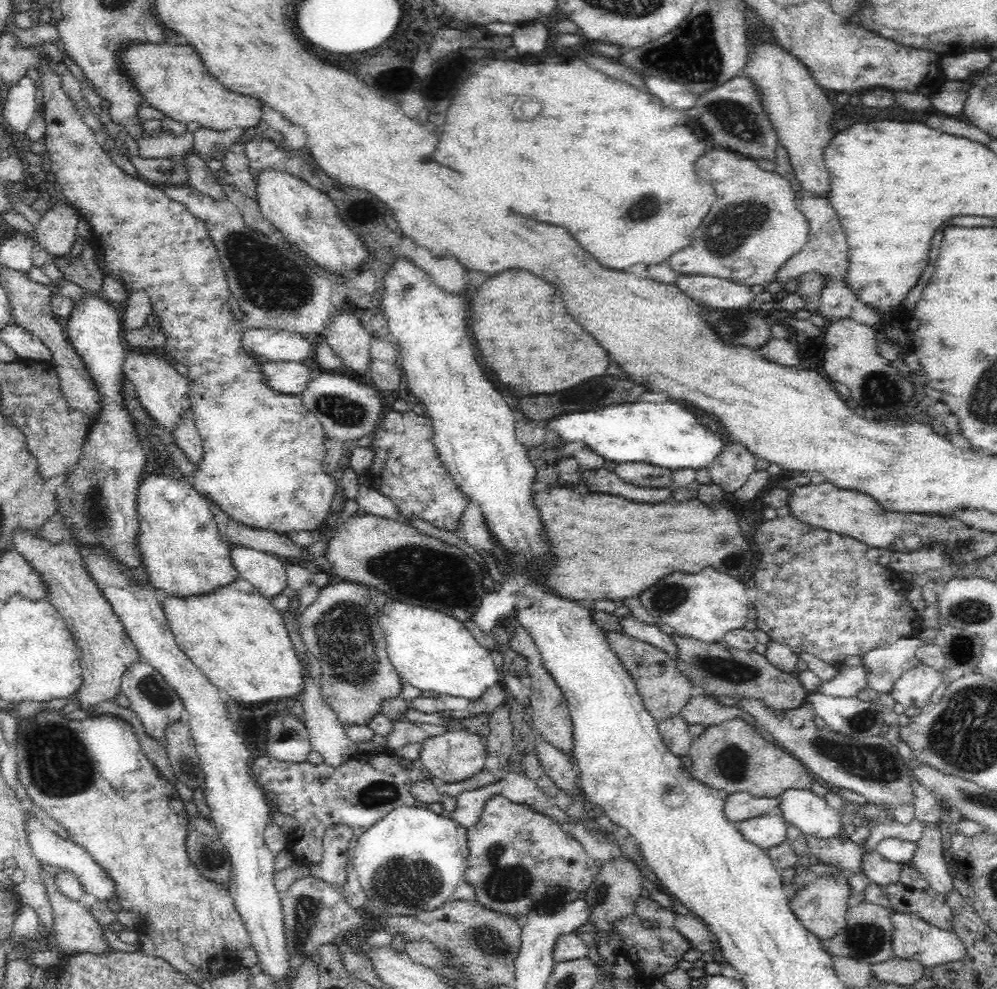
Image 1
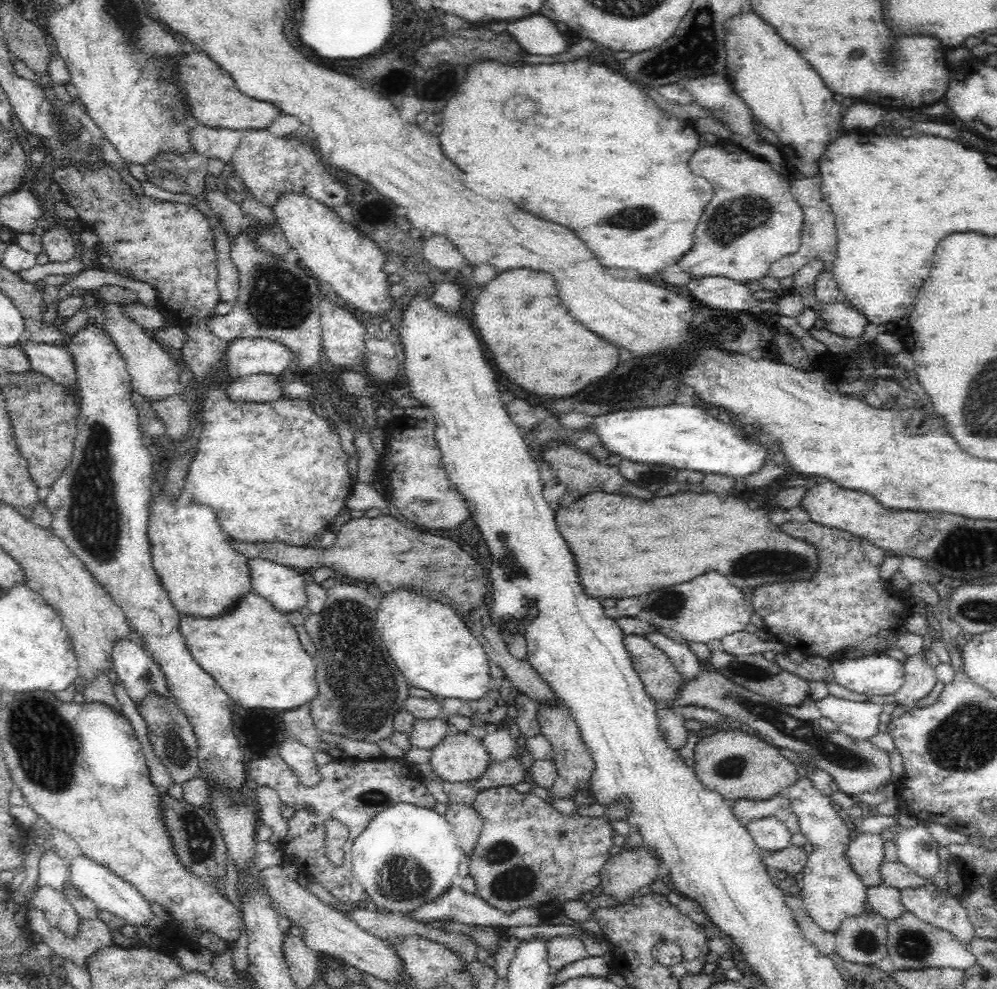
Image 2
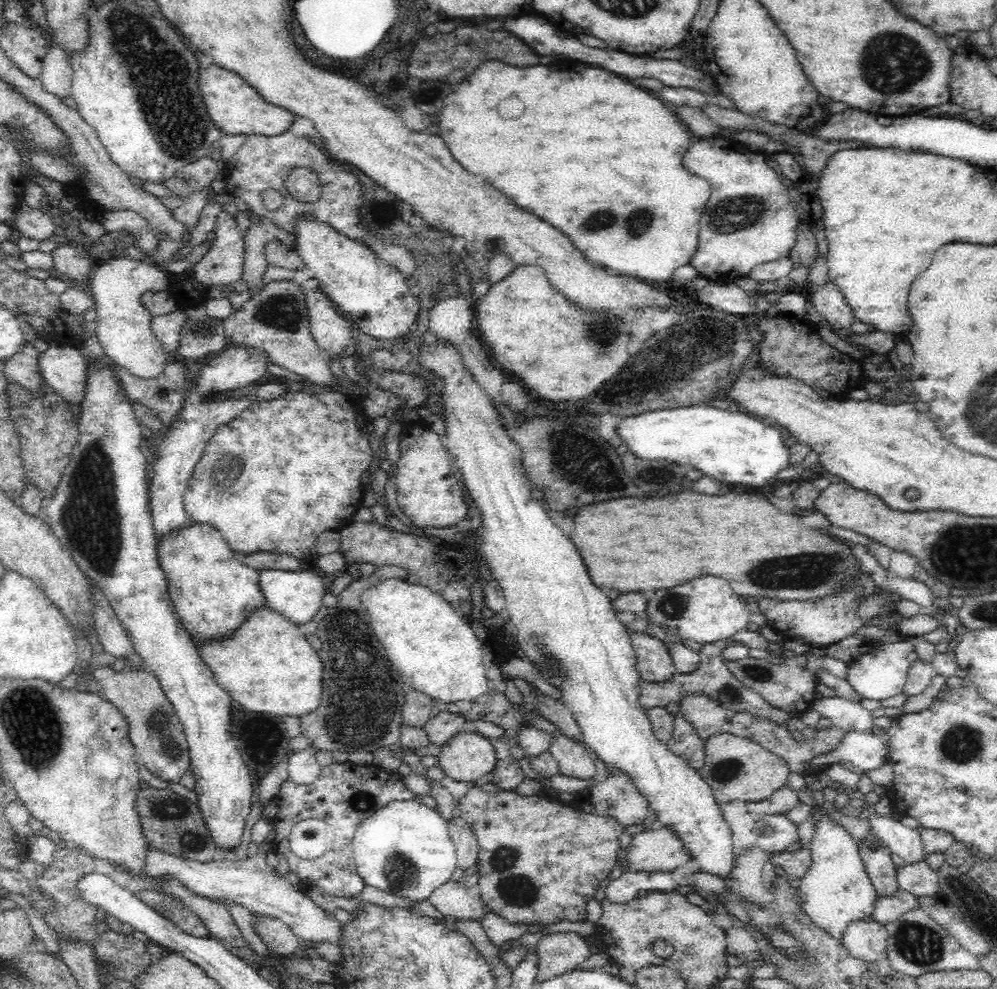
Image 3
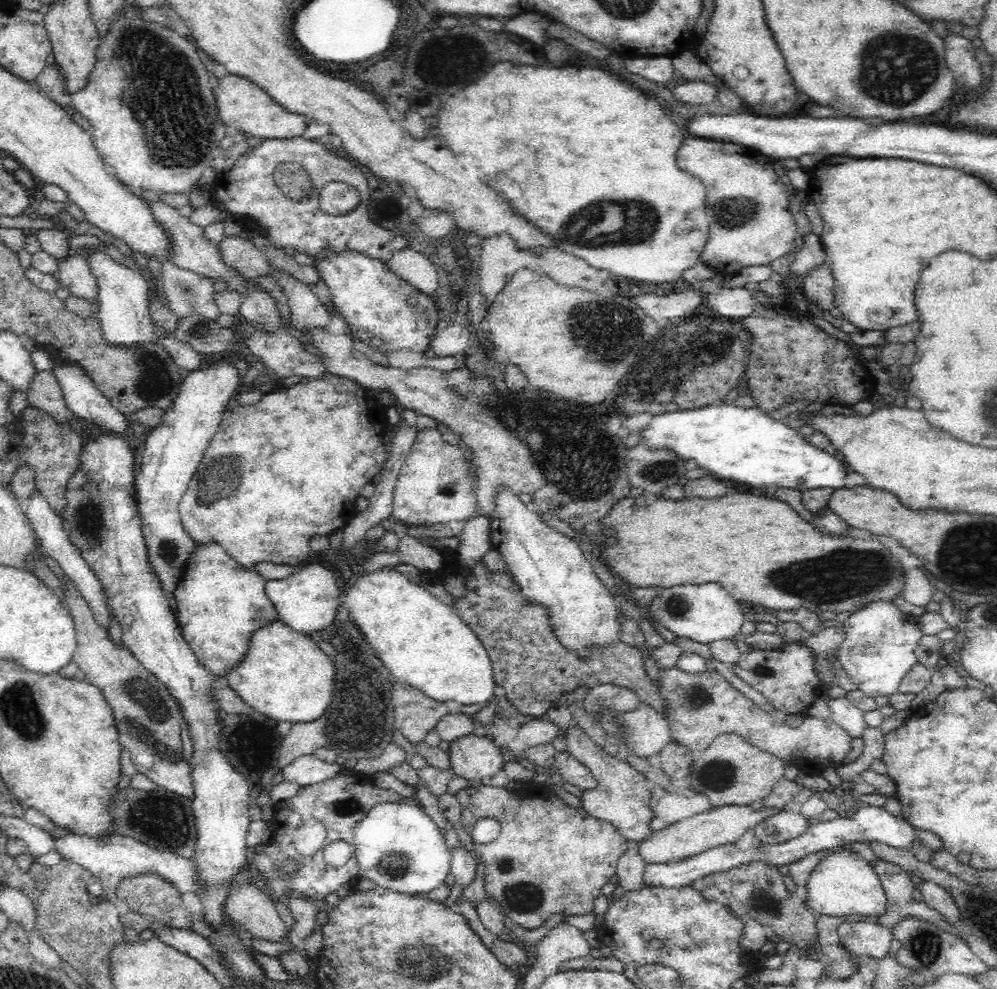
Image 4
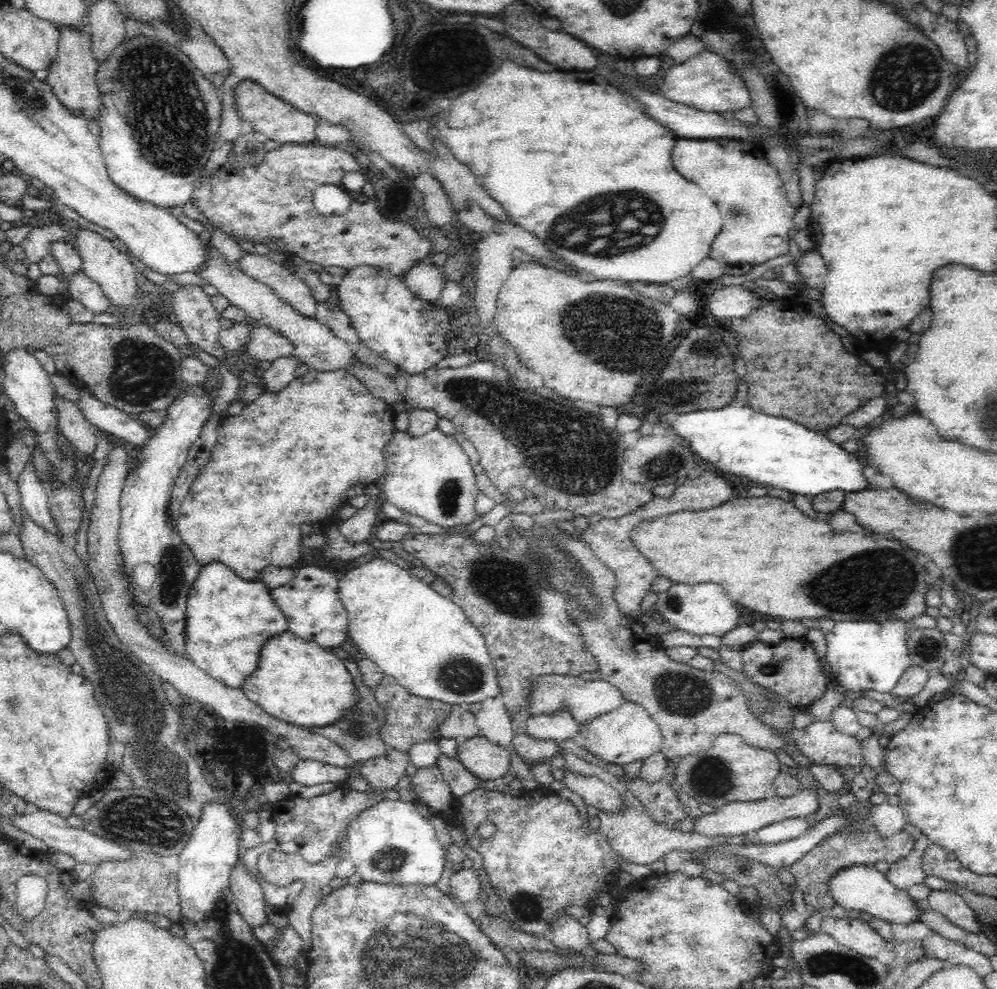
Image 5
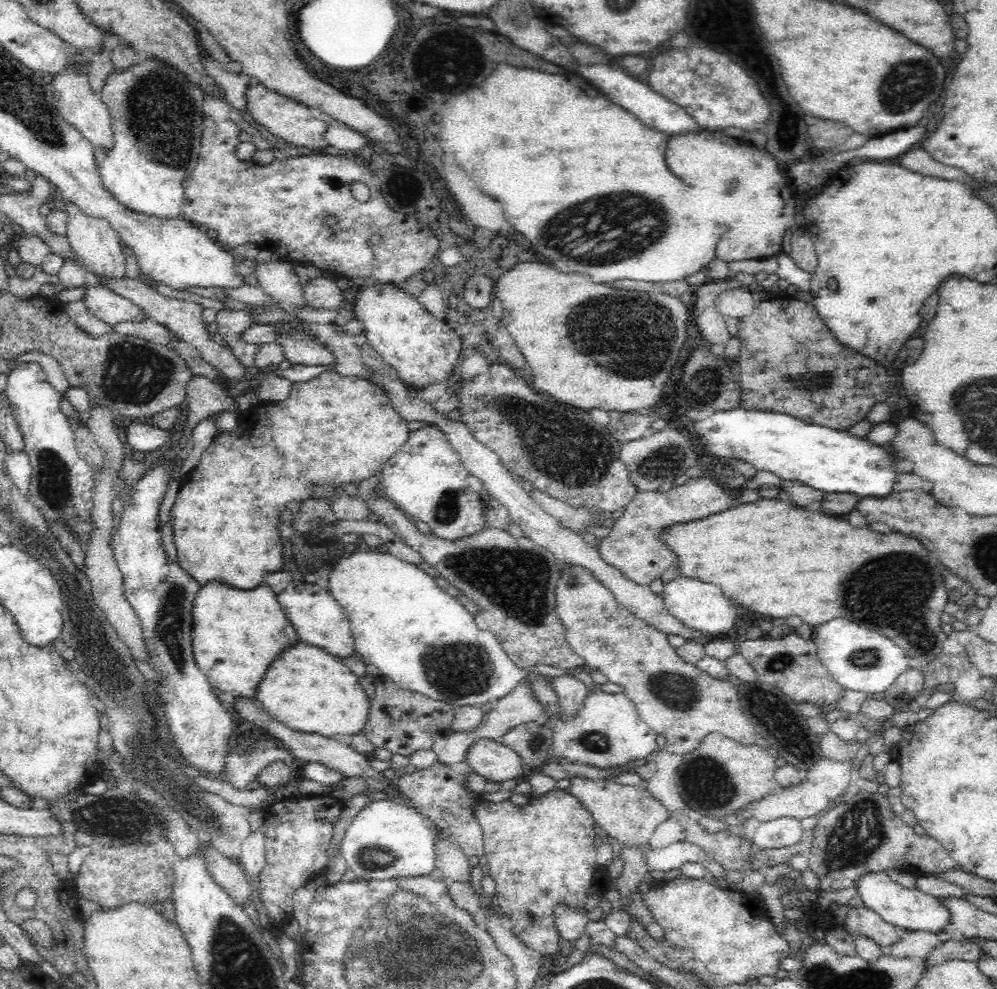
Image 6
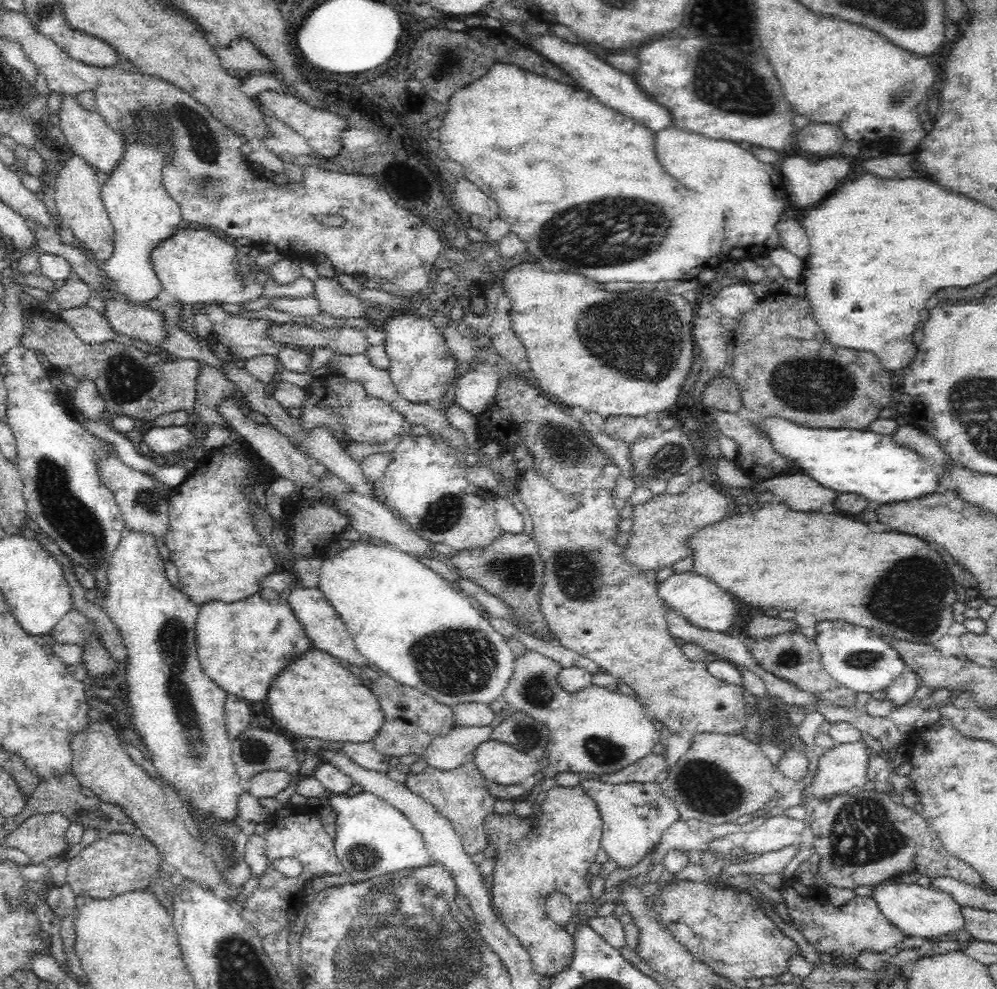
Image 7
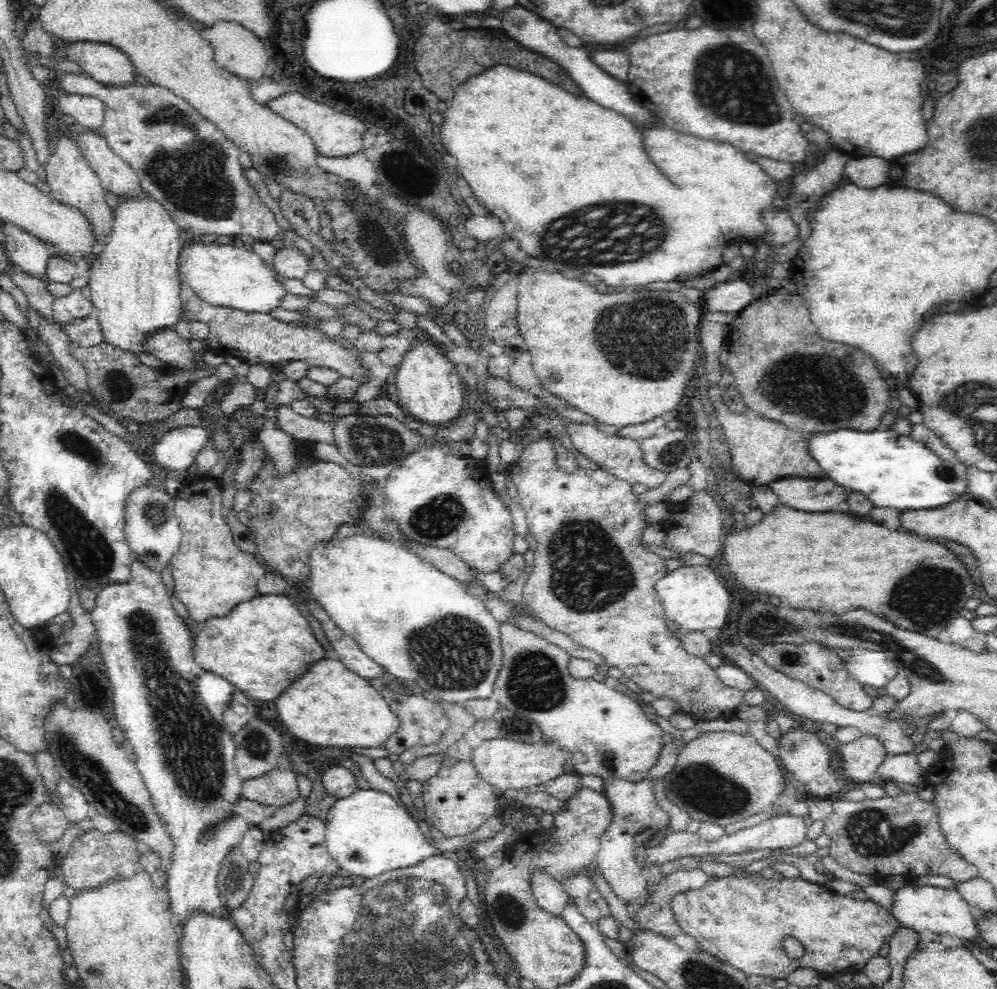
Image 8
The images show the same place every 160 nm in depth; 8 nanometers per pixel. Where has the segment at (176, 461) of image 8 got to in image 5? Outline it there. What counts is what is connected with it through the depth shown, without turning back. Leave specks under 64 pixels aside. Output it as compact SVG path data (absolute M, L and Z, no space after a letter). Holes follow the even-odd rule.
M80 388L78 409L94 429L109 432L121 440L125 446L140 448L151 436L151 430L141 423L136 423L132 416L111 405L98 401L88 389Z

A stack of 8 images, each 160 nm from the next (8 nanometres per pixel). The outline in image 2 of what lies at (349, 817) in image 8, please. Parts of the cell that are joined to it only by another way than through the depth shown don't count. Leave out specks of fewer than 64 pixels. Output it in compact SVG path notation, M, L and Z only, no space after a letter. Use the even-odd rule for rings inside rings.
M399 802L374 816L360 836L356 837L351 846L351 854L353 876L362 886L366 897L379 909L383 908L386 912L404 914L422 904L438 900L440 896L444 896L450 890L459 878L459 863L460 856L463 856L463 850L444 815L440 815L428 807Z

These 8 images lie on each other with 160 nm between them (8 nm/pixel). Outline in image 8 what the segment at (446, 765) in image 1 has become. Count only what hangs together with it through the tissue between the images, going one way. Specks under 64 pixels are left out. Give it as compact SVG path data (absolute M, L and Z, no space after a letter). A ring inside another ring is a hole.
M493 738L482 741L474 748L472 755L473 765L477 773L488 784L494 786L500 792L512 788L512 790L526 789L528 786L549 784L553 779L562 775L566 758L570 753L554 741L540 743L528 743L509 738Z

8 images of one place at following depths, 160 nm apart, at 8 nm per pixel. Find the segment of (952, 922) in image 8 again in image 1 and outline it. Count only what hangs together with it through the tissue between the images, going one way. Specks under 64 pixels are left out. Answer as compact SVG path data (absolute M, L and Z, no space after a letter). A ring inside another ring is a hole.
M785 790L780 796L778 807L788 824L796 828L797 834L809 834L816 838L842 834L841 816L826 803L824 797L811 790ZM847 874L841 878L826 876L806 885L789 901L789 906L806 931L814 934L821 942L829 942L845 928L845 914L849 908L847 901L852 893L851 886L847 882Z

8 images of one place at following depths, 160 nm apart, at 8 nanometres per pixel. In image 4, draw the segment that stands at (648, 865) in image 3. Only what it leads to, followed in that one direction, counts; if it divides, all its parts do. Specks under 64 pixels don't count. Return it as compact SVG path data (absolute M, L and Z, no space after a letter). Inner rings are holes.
M726 805L717 807L710 812L701 812L688 816L680 822L676 822L666 828L652 832L644 840L636 842L639 856L648 864L674 864L688 858L694 858L711 848L729 845L742 834L751 831L758 822L768 818L782 809L766 809L755 806Z

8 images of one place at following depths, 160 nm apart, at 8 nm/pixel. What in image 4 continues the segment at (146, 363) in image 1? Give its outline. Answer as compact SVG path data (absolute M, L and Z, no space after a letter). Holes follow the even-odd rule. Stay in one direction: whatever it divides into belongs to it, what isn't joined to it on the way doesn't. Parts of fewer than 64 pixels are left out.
M90 254L87 258L92 274L96 277L98 290L94 309L100 321L102 337L109 343L124 348L136 348L142 343L156 341L155 324L151 321L149 297L151 294L143 271L126 268L126 265L114 262L106 254Z

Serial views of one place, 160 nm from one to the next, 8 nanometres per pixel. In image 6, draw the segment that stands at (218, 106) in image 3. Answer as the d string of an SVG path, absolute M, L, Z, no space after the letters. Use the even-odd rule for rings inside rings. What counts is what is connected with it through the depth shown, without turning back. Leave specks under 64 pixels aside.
M250 82L245 93L248 116L251 116L254 122L261 124L263 128L274 134L274 136L282 138L284 142L290 142L296 147L306 146L306 148L313 148L316 151L326 146L326 141L322 134L326 132L328 125L323 120L312 117L308 107L292 98L278 94L278 91L270 90L258 82Z

